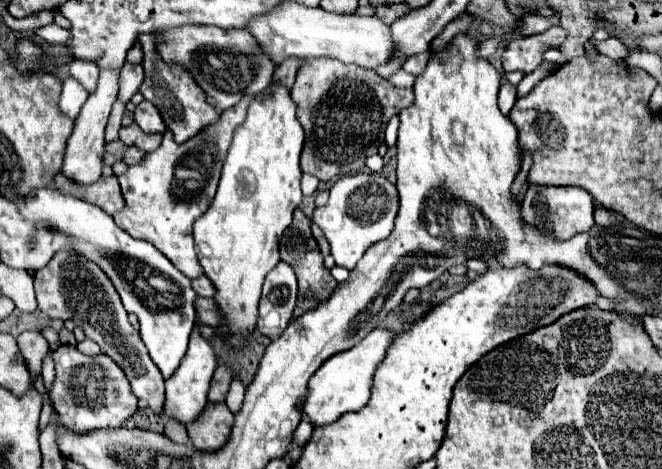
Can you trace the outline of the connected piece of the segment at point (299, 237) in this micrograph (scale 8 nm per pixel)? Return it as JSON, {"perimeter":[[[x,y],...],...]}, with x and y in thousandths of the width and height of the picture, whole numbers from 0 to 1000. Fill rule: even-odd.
{"perimeter":[[[450,446],[444,454],[444,475],[438,480],[438,488],[432,488],[432,497],[426,501],[426,514],[423,514],[423,544],[426,544],[426,557],[432,557],[444,578],[447,578],[447,591],[450,591],[450,646],[447,646],[447,659],[444,659],[444,672],[441,680],[453,676],[456,667],[462,667],[465,659],[477,659],[483,646],[495,642],[495,633],[502,629],[502,620],[508,616],[508,595],[498,586],[498,578],[489,569],[489,548],[480,531],[480,518],[477,510],[471,505],[471,493],[468,493],[468,467]]]}

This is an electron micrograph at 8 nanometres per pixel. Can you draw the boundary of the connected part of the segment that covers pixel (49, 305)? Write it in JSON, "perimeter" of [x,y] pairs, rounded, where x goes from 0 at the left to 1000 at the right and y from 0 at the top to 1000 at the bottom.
{"perimeter":[[[94,531],[76,552],[69,569],[51,582],[51,616],[54,616],[54,638],[60,638],[57,655],[63,667],[94,684],[103,684],[106,676],[115,697],[124,697],[130,719],[136,719],[151,736],[157,757],[163,757],[169,770],[178,770],[178,783],[190,795],[196,812],[199,838],[208,851],[221,855],[233,881],[245,881],[248,868],[245,795],[227,765],[211,710],[196,693],[190,659],[169,599],[145,561],[112,535],[106,539]]]}

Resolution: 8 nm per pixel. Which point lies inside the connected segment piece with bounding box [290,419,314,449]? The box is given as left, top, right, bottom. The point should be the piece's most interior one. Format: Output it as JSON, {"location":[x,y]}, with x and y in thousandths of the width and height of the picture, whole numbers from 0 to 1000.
{"location":[458,919]}

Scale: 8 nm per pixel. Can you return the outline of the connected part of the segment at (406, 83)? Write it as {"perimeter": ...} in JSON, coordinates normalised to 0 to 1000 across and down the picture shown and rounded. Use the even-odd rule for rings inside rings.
{"perimeter":[[[604,147],[601,156],[592,156],[586,173],[589,173],[595,186],[622,186],[625,173],[628,173],[628,164],[619,160],[619,156],[613,156],[610,147]]]}

